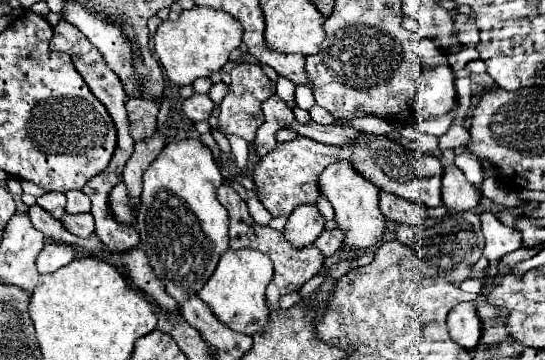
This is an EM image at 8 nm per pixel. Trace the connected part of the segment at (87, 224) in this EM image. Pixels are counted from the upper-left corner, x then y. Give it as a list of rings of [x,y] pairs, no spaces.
[[[80,213],[80,215],[62,215],[62,225],[68,231],[94,231],[94,217],[90,213]]]

